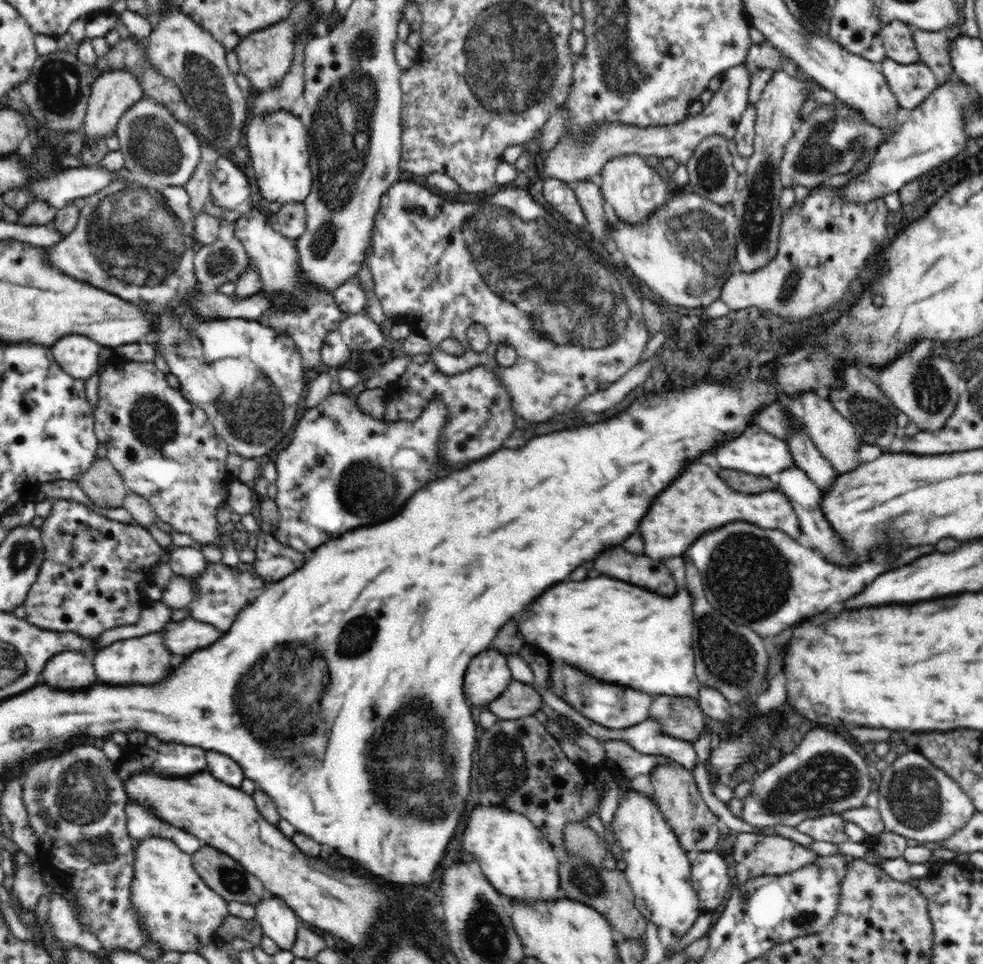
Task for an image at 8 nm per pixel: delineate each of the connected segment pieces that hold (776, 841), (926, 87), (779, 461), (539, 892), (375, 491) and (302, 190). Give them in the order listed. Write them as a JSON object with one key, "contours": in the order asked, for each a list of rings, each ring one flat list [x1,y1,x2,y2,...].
{"contours":[[[751,832,737,833,733,846,733,857,736,862,734,883,744,884,756,876,784,876,785,873,794,872,796,869,812,864,817,856,818,854,808,847,782,835,766,836]],[[886,58,880,62,879,69,897,98,897,103,906,110,914,110,938,86,934,71,922,62,898,64]],[[758,427,746,428,746,432,739,437,734,437,724,441,724,444,718,443,712,450,712,456,718,460,721,469,732,471,744,471,750,475,763,477,772,476,772,474,782,474,784,471,790,471,794,468,794,459,788,449,784,439,765,432]],[[476,806,470,812,470,816,466,818,466,828,464,829,462,838,464,852,469,852,474,860,475,866,481,870,481,873,492,884,492,887,496,888,496,891,500,892,502,896,507,897,511,902,538,902,538,900,552,902,552,900,558,900,556,894,560,888,560,863,554,855,554,849,552,849,550,842,548,842,547,836,527,816,502,806]],[[340,392,340,394,330,394,326,396,318,406,308,409,301,420,295,425,294,438,292,441,282,450,278,456,276,456,276,470,277,480,275,482,277,486,277,495,275,497,275,503,279,510,280,524,276,530,270,530,269,532,273,535,276,540,279,540,282,544,293,548,294,550,301,552,305,555,311,553,316,547,321,544,327,543,328,540,332,540,342,536,344,530,352,530,352,528,360,528,360,526,376,526,376,524,382,524,394,516,398,516,402,512,402,508,406,506,406,502,410,500,410,496,424,488,426,484,430,484,436,478,440,478,442,474,446,474,448,470,439,465,439,447,440,434,445,428,447,421,449,420,449,411,447,405,442,401,442,398,435,398,434,402,431,402,426,406,424,414,414,420,414,422,384,422,383,420,376,420,372,418,370,414,365,414,357,406,357,398,349,398,347,392]],[[286,109,250,116,244,136,265,203,270,201,278,201,280,204,299,203,308,198,312,190,312,171,309,164,308,131,300,117,294,116]]]}

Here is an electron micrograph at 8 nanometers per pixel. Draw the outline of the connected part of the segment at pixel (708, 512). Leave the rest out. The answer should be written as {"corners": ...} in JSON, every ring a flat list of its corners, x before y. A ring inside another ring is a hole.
{"corners":[[696,460,690,462,682,474,656,496,652,508,644,514,638,530,644,540,644,554,664,560,681,556,689,546,706,532,724,528,726,524,743,520,766,530,782,530,793,540,800,538,800,522,787,496,780,490,742,494,728,487,708,464]]}

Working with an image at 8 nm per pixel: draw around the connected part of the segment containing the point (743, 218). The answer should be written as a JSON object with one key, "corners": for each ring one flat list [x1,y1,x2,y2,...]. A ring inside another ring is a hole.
{"corners":[[794,62,794,71,799,71,797,77,788,75,782,67,778,67,762,90,755,104,753,153,748,159,745,172,746,187,735,194,732,207,736,213,737,252,741,270,749,273,765,267,775,257,778,248,778,235,783,217,780,208,780,194,785,186,782,184,779,168,786,143,792,138,798,124,798,114,802,104,814,94,816,88,821,88,816,79,804,73]]}

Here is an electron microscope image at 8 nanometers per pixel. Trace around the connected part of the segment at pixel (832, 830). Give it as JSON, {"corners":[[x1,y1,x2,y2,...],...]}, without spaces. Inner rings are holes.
{"corners":[[834,813,820,818,801,820,801,823,798,823,795,828,811,836,813,840,824,840,824,842,834,844,849,841,846,833,844,833,845,823,841,813]]}

